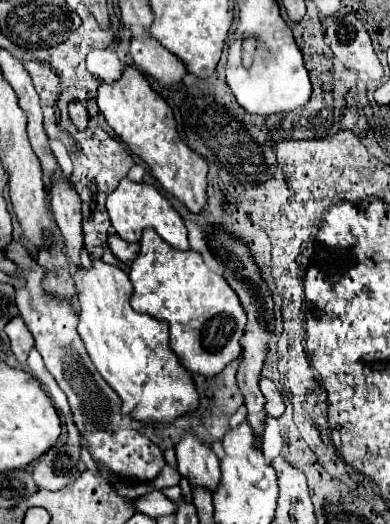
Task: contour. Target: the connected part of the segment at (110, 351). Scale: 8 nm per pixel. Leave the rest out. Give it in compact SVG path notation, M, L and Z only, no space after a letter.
M90 260L88 268L74 268L72 280L80 304L78 334L100 376L122 398L122 412L132 414L140 422L172 422L196 410L198 392L190 372L168 346L168 324L132 310L132 284L128 274L102 260Z

